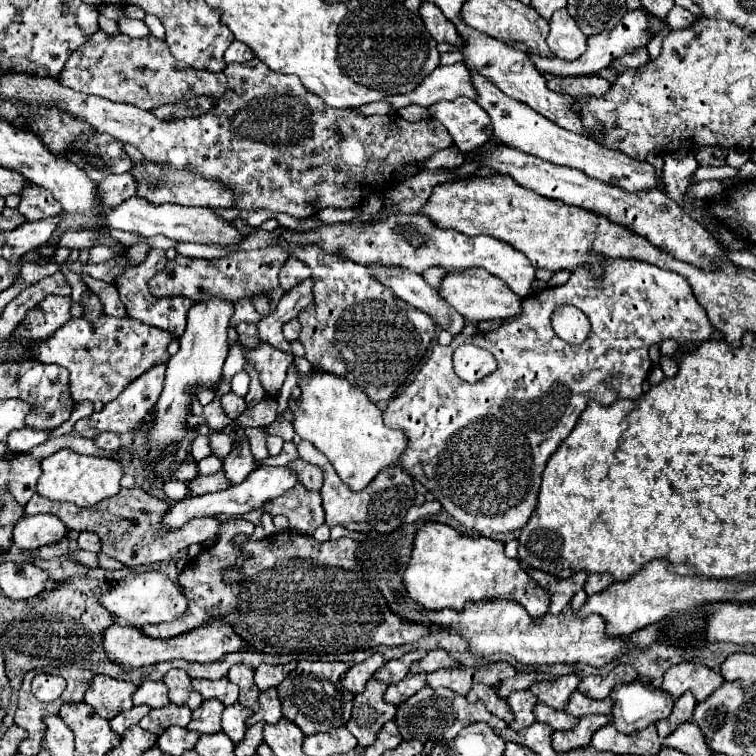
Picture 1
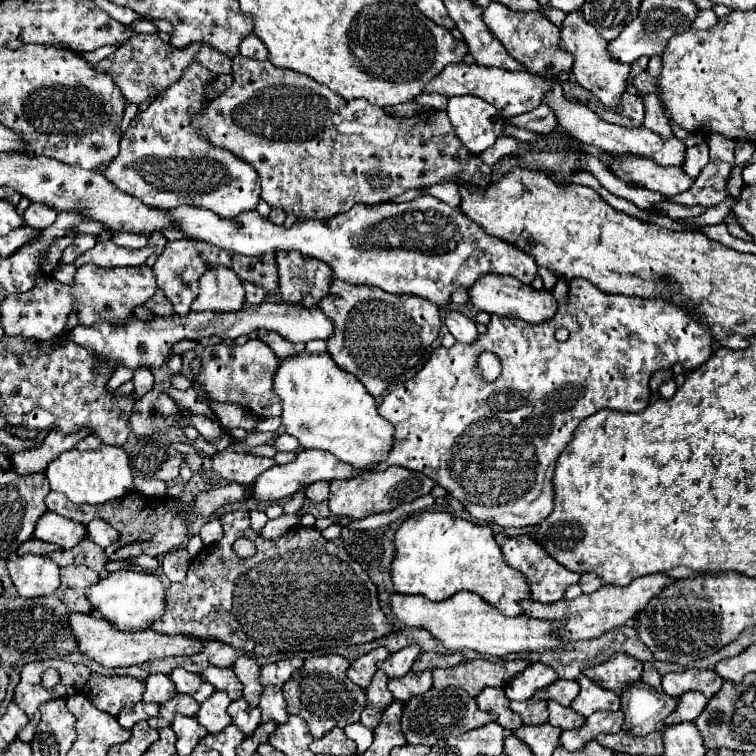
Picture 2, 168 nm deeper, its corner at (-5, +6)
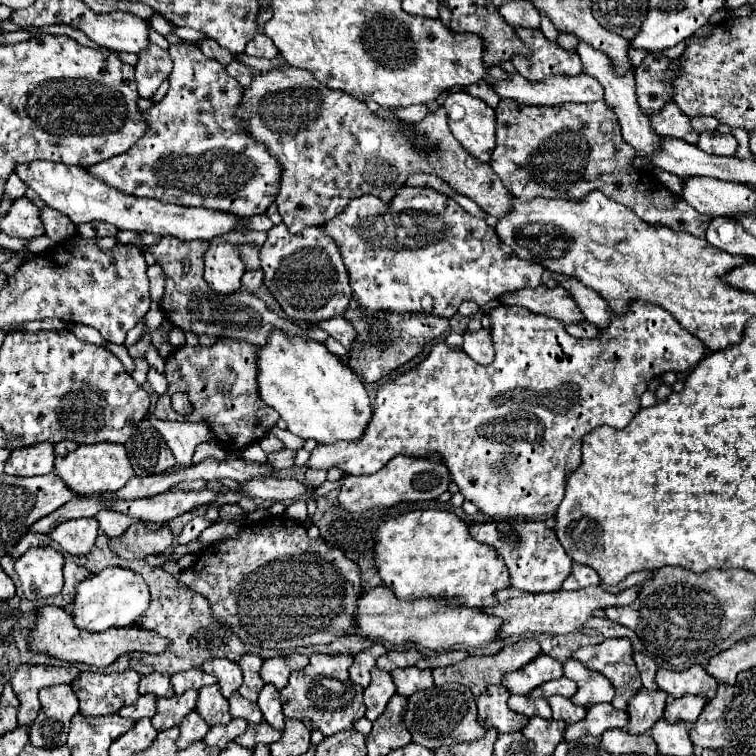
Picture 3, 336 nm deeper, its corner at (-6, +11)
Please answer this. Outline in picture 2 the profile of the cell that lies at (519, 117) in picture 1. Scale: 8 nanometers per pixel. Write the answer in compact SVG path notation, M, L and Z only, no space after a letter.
M610 155L608 169L624 183L638 185L666 197L676 193L684 193L692 187L694 181L684 177L680 167L664 167L652 161L650 157L634 157L634 155Z

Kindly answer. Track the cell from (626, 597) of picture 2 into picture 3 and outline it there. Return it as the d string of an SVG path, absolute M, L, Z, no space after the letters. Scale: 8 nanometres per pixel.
M589 586L589 588L579 588L573 592L543 592L543 594L531 594L531 592L521 592L517 588L503 588L497 590L497 606L483 608L491 616L499 616L503 620L499 628L499 640L507 640L511 636L523 636L527 632L545 632L545 634L569 634L577 632L583 628L585 620L591 618L591 614L599 614L607 606L627 606L637 598L639 586L627 588L623 592L611 594L605 592L601 586Z

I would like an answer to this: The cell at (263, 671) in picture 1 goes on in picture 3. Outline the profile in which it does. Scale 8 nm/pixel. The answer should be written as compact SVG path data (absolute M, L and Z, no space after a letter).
M292 654L285 657L269 658L261 666L261 678L265 684L273 684L277 690L283 690L289 682L291 672L301 670L309 663L309 658L301 654Z

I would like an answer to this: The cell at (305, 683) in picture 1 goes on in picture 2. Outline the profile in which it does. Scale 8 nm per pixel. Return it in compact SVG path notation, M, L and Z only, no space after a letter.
M342 655L310 657L284 683L282 691L288 703L288 713L302 717L308 723L312 737L322 737L334 727L346 727L360 719L360 713L366 705L366 695L358 685L354 685L348 679L346 675L348 667L350 667L350 661Z

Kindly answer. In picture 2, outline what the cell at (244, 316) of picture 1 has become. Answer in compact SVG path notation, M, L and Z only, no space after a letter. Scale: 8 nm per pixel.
M244 285L244 289L246 289L246 303L248 305L260 305L266 297L266 291L260 289L258 285Z

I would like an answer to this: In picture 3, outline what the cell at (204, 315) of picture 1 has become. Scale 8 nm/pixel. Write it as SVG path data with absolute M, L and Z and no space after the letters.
M211 244L203 260L205 260L205 280L215 292L229 294L241 288L245 264L235 244L217 244L217 246Z

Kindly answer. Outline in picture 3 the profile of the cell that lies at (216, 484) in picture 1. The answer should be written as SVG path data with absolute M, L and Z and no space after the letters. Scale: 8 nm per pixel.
M279 450L279 452L273 452L269 454L269 460L267 460L273 468L291 468L295 464L295 452L293 450Z

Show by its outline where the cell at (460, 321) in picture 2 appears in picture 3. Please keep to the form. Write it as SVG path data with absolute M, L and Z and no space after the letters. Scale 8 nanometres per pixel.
M479 330L479 332L465 332L463 334L465 344L463 350L481 366L487 366L495 360L495 350L493 350L493 340L491 334L487 330Z

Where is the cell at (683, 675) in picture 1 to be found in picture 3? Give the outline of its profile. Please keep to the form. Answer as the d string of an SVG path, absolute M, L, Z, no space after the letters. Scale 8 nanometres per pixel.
M691 666L683 672L673 672L673 670L659 668L657 676L655 676L655 682L657 682L659 690L665 690L673 698L681 698L681 696L687 696L687 694L713 698L715 690L717 690L717 684L719 684L701 666Z

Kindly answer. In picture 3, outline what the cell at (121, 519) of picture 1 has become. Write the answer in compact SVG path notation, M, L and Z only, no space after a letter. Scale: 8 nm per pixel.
M135 524L129 528L125 534L119 538L109 540L109 548L125 560L135 560L135 558L147 558L147 556L157 556L163 554L173 542L173 534L169 526L163 526L161 530L153 532L145 524Z

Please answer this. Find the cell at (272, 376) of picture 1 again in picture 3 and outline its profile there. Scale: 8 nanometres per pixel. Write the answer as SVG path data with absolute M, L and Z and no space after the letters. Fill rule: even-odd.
M217 340L213 346L181 346L165 360L165 378L167 392L157 398L155 416L159 420L177 420L177 422L205 422L219 444L227 452L241 452L245 446L259 442L267 430L271 430L279 414L269 408L257 396L257 348L245 340ZM185 392L191 398L193 414L181 416L171 408L171 394Z

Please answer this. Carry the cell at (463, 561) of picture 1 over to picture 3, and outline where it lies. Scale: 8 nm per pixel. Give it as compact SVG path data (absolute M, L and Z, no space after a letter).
M411 510L407 514L389 518L381 522L373 530L373 554L375 554L375 566L379 570L379 576L387 588L393 590L395 596L401 600L417 600L417 598L437 598L445 600L447 606L469 606L469 608L483 608L495 604L495 590L509 588L509 570L505 568L505 562L493 548L485 544L477 544L469 536L467 522L459 520L453 512L445 510Z

